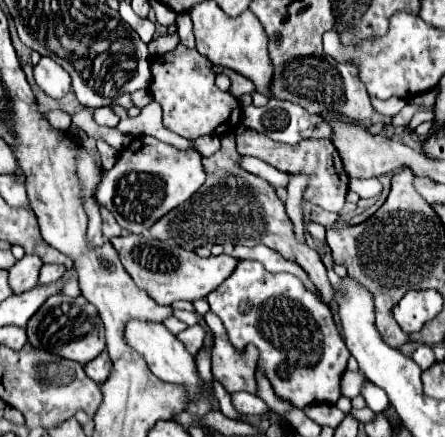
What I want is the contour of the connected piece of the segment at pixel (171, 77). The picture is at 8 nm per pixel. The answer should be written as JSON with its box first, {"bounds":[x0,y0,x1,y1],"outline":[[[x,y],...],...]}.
{"bounds":[151,45,239,139],"outline":[[[179,45],[177,49],[155,57],[151,63],[151,95],[163,107],[163,123],[167,129],[175,131],[185,139],[195,139],[199,135],[215,135],[217,127],[227,123],[239,101],[221,91],[215,85],[215,73],[211,71],[211,63],[197,49],[189,49]]]}

